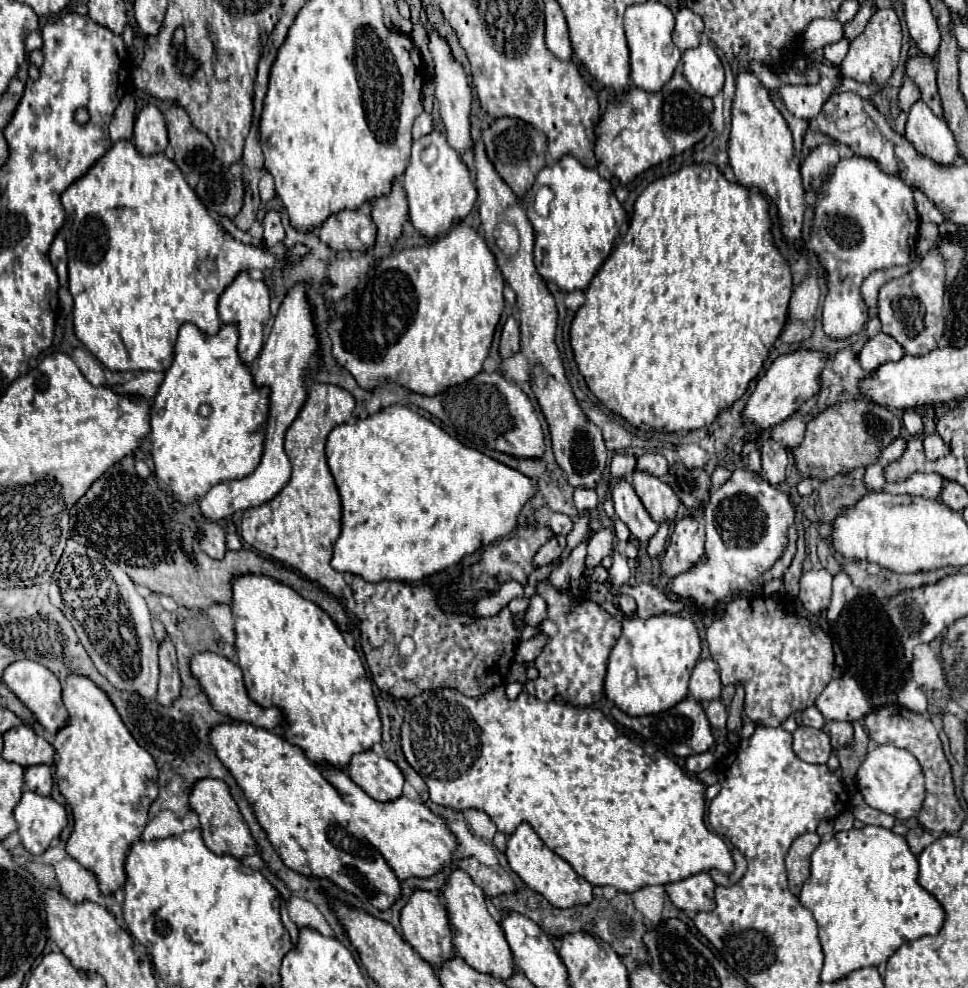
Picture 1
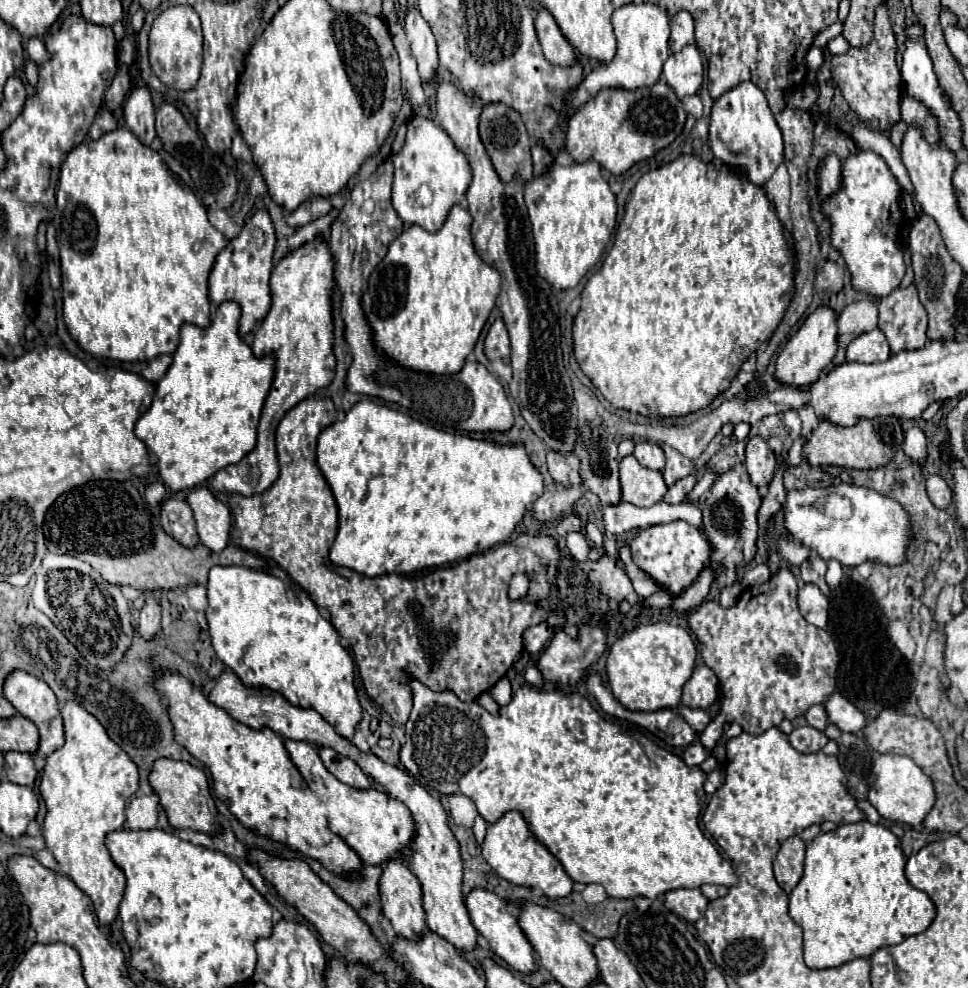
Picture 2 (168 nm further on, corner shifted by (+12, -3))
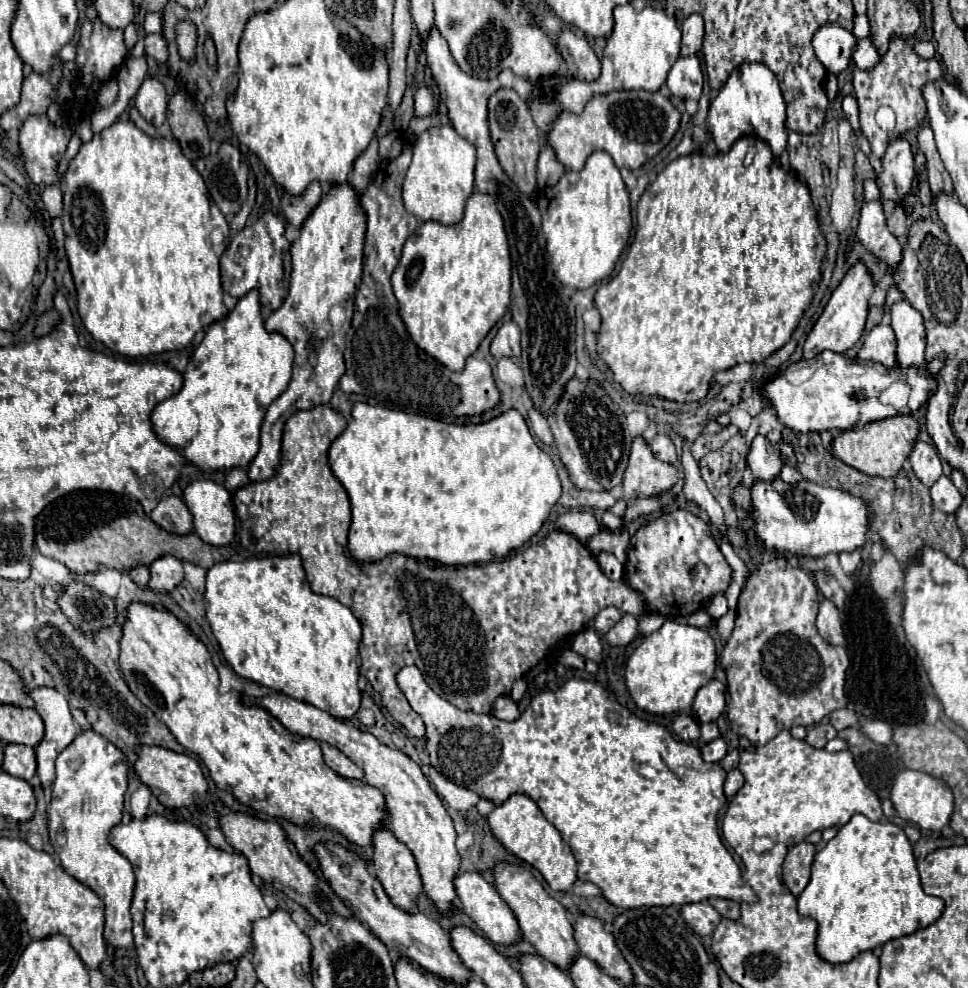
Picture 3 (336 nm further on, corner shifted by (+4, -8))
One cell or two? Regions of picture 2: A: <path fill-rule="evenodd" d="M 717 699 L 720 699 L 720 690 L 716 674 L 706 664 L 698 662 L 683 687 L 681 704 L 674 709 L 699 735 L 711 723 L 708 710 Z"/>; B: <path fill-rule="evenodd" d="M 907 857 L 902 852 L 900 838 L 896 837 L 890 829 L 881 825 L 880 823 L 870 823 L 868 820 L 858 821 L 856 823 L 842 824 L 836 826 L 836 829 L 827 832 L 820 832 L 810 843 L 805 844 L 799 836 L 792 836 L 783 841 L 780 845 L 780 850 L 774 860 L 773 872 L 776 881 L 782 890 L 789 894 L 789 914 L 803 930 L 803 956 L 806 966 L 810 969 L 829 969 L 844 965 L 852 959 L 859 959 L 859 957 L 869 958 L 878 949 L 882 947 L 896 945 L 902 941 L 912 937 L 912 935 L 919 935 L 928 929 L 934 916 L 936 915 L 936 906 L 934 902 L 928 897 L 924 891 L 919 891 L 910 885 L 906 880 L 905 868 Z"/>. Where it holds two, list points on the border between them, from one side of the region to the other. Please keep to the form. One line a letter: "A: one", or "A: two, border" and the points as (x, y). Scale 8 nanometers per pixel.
A: two, border (681, 704), (686, 704), (692, 708), (703, 708), (707, 711)
B: two, border (807, 844), (804, 849), (801, 877), (788, 893)

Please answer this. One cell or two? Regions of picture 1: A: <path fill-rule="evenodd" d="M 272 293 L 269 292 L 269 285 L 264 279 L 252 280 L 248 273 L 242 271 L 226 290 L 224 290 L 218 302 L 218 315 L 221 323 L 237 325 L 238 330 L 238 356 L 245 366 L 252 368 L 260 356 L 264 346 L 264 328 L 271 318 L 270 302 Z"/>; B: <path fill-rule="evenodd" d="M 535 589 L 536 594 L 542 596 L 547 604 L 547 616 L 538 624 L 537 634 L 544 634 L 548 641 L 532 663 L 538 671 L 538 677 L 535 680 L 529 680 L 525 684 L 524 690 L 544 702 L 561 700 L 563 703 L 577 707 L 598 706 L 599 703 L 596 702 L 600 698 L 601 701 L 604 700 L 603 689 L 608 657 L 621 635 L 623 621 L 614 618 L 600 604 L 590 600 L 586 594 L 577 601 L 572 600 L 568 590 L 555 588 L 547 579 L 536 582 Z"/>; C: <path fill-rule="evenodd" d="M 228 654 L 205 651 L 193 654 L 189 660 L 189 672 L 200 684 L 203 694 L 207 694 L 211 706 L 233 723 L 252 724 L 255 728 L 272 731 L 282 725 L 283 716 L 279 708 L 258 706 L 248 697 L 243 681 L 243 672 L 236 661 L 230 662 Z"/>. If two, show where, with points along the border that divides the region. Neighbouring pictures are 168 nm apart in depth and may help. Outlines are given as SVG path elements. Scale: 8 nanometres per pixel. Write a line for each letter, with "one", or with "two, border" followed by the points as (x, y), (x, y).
A: one
B: one
C: one

